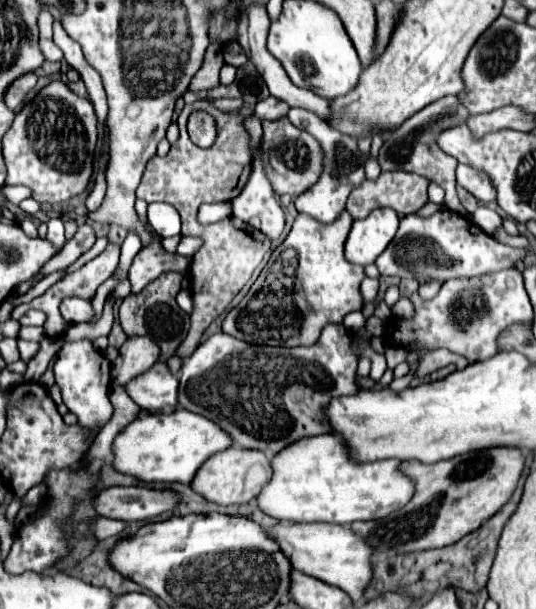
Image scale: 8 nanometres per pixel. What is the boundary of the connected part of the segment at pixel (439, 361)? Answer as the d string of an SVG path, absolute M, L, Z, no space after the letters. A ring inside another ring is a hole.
M430 350L424 360L420 362L420 368L418 368L418 374L416 376L426 376L446 364L456 364L458 370L466 368L468 362L466 358L458 358L458 354L450 354L450 350Z

